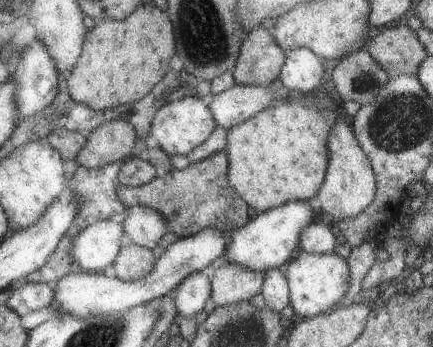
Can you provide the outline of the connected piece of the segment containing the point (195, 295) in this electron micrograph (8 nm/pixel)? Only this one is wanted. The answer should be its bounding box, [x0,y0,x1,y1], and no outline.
[174,271,212,318]

